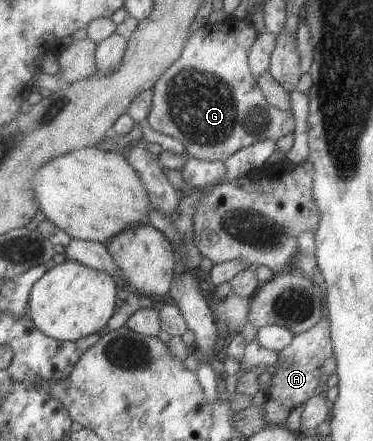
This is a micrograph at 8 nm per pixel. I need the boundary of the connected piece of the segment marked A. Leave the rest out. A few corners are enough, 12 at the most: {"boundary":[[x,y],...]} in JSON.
{"boundary":[[328,318],[278,351],[266,400],[291,411],[324,394]]}

